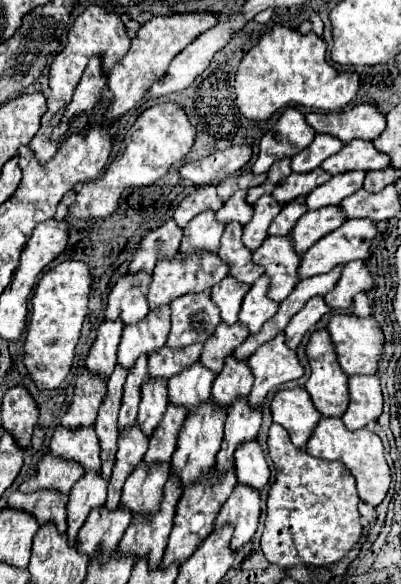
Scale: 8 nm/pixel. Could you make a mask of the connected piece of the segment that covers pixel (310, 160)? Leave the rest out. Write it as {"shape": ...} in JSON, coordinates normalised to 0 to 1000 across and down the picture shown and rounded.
{"shape":[[[788,229],[783,243],[753,257],[748,264],[738,264],[728,271],[728,291],[733,295],[773,295],[783,288],[793,288],[818,267],[838,264],[853,257],[853,243],[838,240],[838,233],[823,229]]]}

